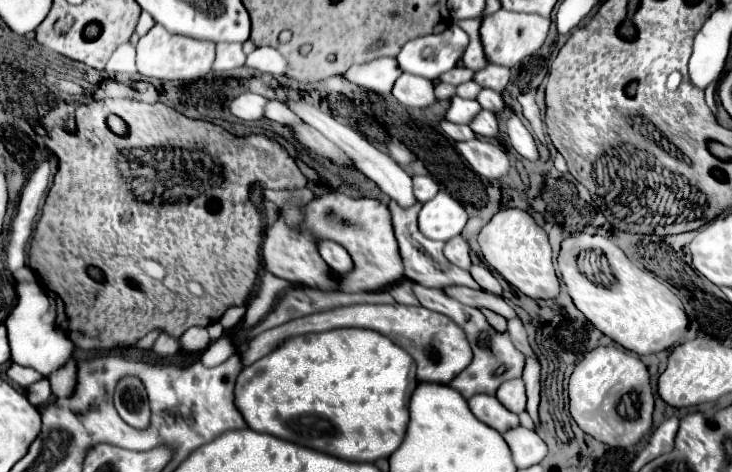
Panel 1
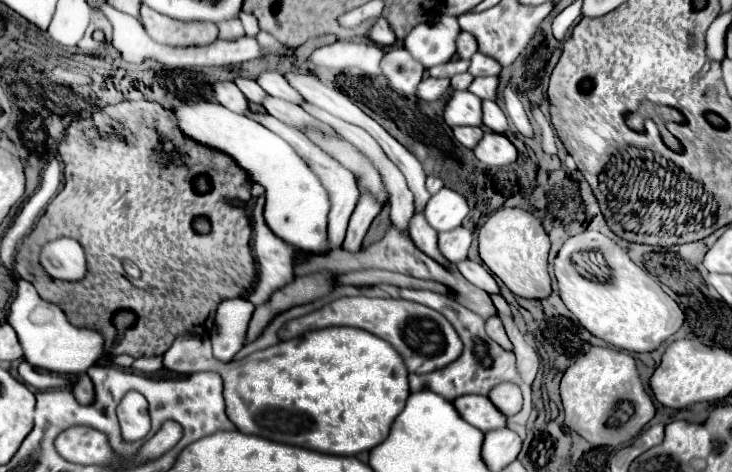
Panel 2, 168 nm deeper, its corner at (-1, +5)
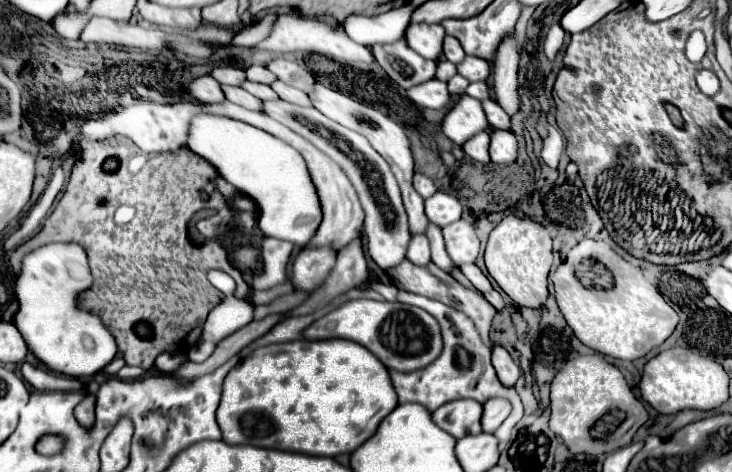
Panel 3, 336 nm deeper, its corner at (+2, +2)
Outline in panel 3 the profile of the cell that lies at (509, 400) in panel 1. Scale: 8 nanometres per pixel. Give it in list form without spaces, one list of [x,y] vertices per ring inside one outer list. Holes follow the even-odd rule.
[[[489,399],[483,405],[483,417],[481,417],[481,427],[485,433],[495,433],[495,429],[507,419],[511,413],[511,405],[505,399]]]

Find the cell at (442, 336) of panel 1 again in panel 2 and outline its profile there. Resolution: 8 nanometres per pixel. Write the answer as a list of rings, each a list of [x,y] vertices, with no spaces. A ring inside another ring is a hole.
[[[354,296],[354,298],[338,298],[320,310],[314,310],[306,316],[294,318],[286,322],[278,338],[280,340],[290,340],[306,330],[318,330],[318,328],[328,328],[328,326],[352,326],[352,328],[362,328],[368,330],[386,342],[390,342],[406,360],[406,366],[412,374],[428,374],[446,368],[454,360],[460,358],[460,352],[464,350],[464,344],[460,342],[458,332],[454,326],[436,310],[422,306],[418,302],[410,300],[394,300],[394,298],[366,298],[366,296]]]

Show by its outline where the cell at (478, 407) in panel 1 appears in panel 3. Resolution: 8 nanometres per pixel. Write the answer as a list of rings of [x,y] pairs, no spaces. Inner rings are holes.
[[[471,399],[461,401],[449,401],[441,405],[437,411],[433,411],[433,423],[439,425],[443,431],[449,431],[455,439],[461,439],[465,435],[477,435],[481,433],[481,413],[483,405]]]

